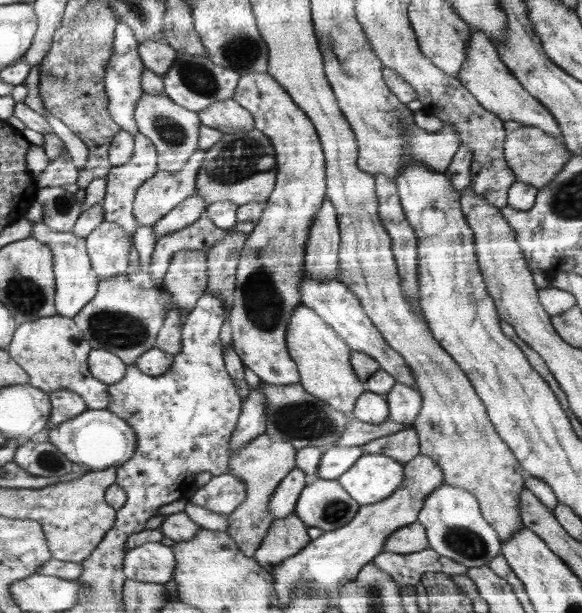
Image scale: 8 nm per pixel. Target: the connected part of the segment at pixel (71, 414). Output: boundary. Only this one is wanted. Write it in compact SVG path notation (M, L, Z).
M66 389L52 391L49 399L52 401L52 418L49 419L47 430L58 427L66 419L73 419L88 410L88 405L78 393Z

